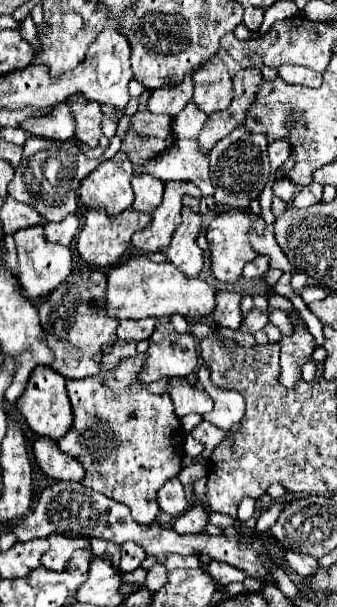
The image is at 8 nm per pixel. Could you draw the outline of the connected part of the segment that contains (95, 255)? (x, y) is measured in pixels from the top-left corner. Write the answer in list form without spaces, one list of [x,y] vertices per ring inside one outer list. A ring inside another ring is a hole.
[[[87,209],[87,213],[85,213],[85,227],[77,235],[77,251],[79,251],[81,259],[87,265],[111,267],[117,261],[121,261],[125,251],[131,247],[133,233],[143,229],[143,227],[147,227],[149,223],[151,223],[151,215],[139,213],[135,209],[127,209],[127,211],[123,211],[119,215],[113,215],[113,217],[109,217],[103,209]]]

